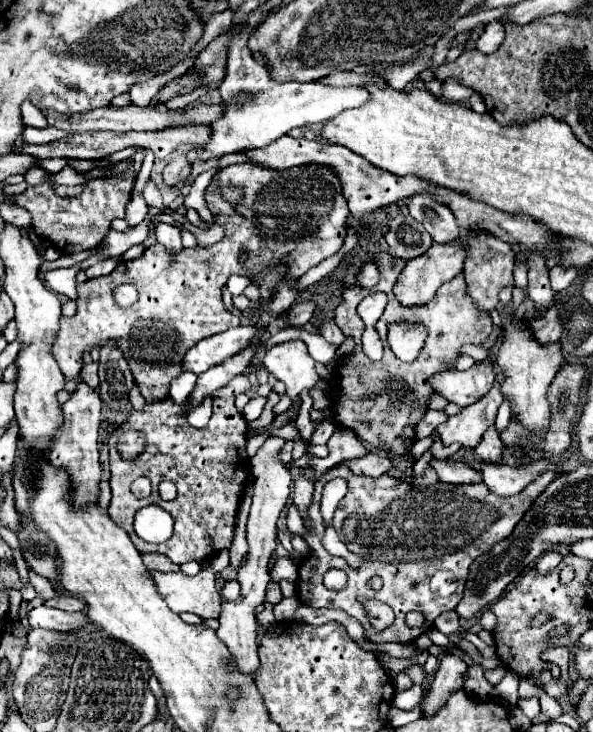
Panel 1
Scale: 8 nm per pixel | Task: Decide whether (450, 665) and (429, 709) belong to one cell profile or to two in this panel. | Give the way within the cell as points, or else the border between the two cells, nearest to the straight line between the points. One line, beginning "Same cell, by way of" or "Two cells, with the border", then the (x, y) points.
Same cell, by way of (446, 683)

